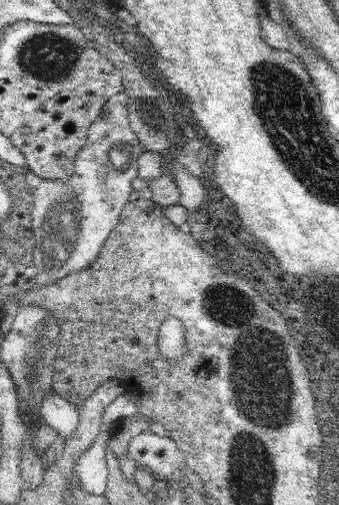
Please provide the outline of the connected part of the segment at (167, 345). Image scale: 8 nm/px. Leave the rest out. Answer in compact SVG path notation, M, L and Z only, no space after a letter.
M167 315L159 328L156 344L158 354L165 357L167 361L170 363L179 361L187 353L183 322L175 316Z

